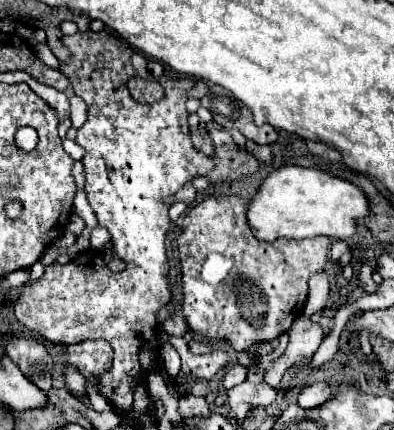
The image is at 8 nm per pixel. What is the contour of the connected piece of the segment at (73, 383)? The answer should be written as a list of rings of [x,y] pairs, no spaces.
[[[76,368],[66,370],[66,384],[68,384],[68,390],[74,392],[74,396],[86,396],[86,380]]]

